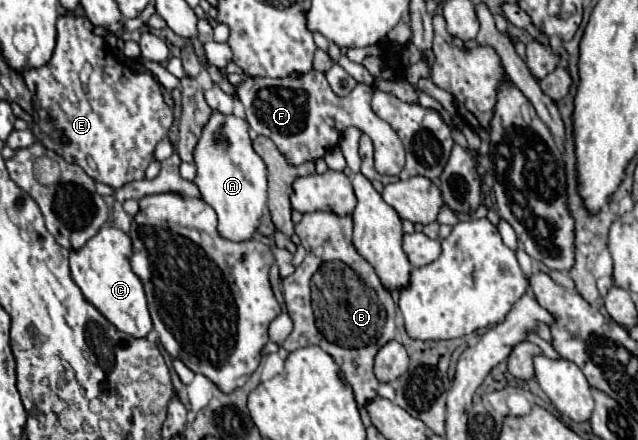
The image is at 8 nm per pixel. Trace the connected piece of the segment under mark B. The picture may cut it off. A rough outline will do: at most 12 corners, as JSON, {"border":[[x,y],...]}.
{"border":[[305,213],[283,279],[293,331],[323,347],[357,407],[397,307],[351,243],[353,219]]}

